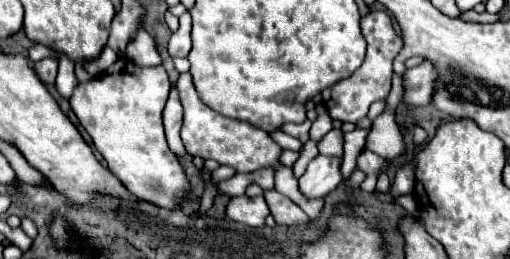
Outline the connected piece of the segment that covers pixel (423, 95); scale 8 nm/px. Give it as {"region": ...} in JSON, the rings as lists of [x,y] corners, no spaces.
{"region":[[[424,61],[422,65],[408,69],[404,75],[404,101],[408,105],[432,103],[436,81],[438,81],[438,71],[432,65],[432,61]]]}

